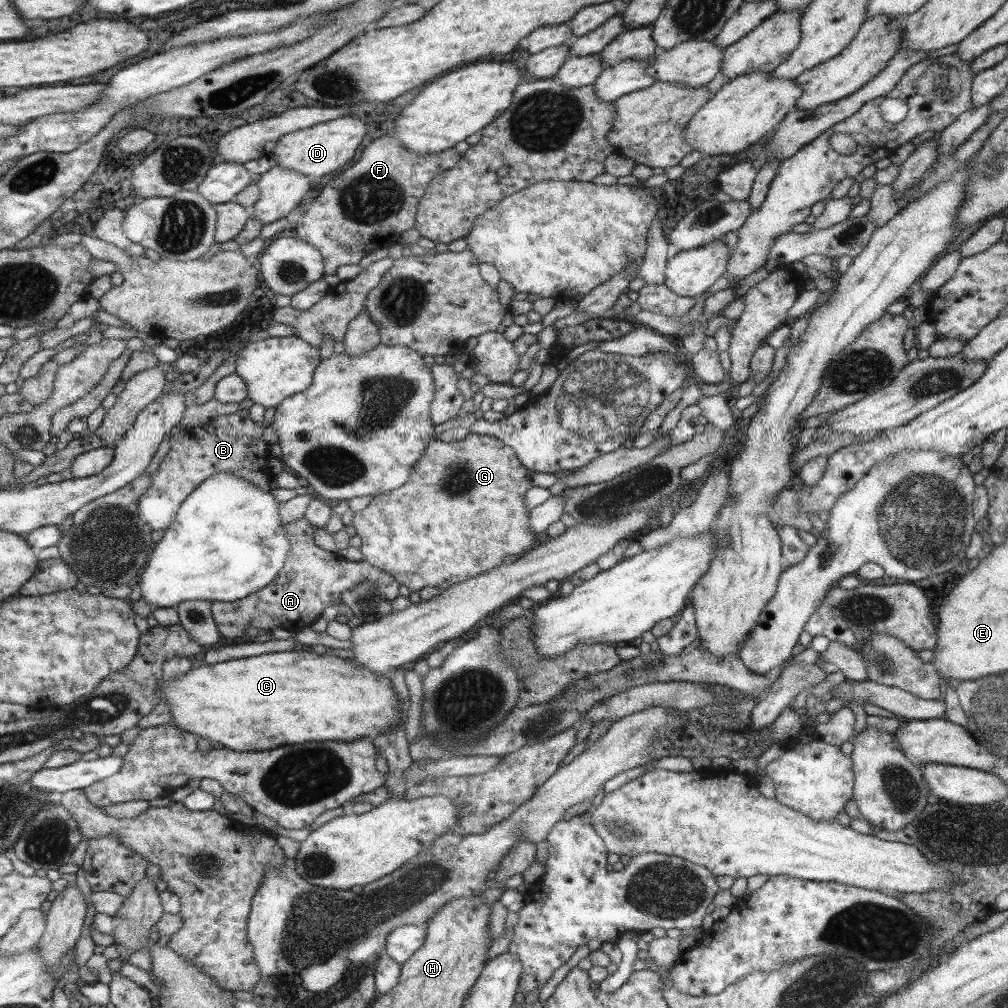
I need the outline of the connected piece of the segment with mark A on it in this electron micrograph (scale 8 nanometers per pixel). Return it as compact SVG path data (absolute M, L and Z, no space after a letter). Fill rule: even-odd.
M304 517L285 524L286 536L290 538L292 550L285 560L285 566L268 587L242 600L212 603L213 619L224 641L235 644L233 638L244 636L246 629L254 626L266 629L266 632L271 632L273 628L284 628L297 633L304 627L311 627L318 620L320 610L324 612L324 608L340 601L340 596L344 592L362 582L372 584L372 592L378 594L382 600L392 601L399 596L400 582L390 573L378 569L369 562L364 560L348 562L347 559L340 558L338 562L340 570L336 570L336 554L326 552L314 544L315 527Z

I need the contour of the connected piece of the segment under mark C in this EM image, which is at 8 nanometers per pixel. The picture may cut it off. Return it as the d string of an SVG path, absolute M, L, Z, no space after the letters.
M302 647L215 664L200 661L180 681L163 682L161 692L161 700L171 706L172 722L178 729L219 742L234 752L268 752L308 740L350 743L388 733L401 720L401 705L388 676L372 673L352 659L328 653L318 654Z

